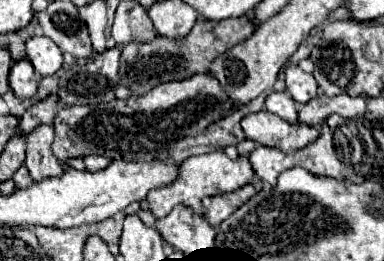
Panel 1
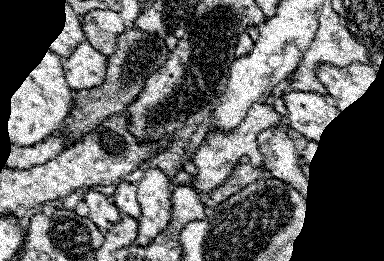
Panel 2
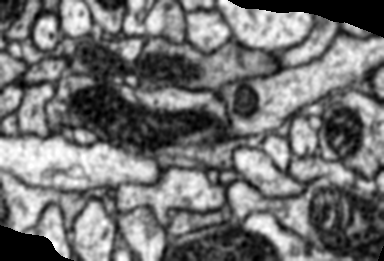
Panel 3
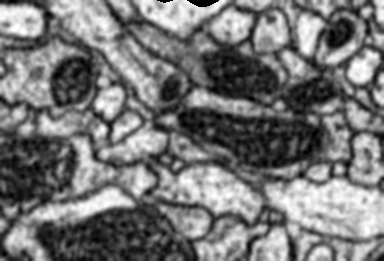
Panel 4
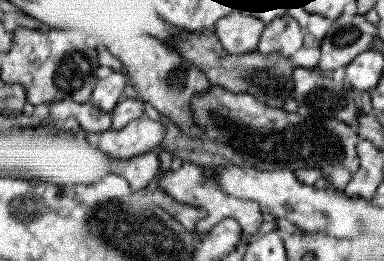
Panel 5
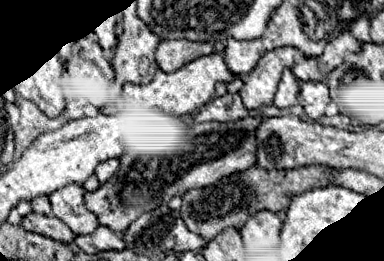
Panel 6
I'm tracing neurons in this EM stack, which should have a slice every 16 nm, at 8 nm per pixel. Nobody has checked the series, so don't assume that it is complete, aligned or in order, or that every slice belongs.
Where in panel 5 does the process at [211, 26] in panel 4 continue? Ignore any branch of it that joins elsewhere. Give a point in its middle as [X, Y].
[239, 34]

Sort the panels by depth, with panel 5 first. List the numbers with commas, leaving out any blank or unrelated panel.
5, 2, 3, 1, 6, 4

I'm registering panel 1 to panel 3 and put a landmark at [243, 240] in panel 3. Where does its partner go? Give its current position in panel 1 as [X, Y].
[282, 202]

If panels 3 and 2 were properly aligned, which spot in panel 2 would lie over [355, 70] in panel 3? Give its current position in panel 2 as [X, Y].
[15, 204]

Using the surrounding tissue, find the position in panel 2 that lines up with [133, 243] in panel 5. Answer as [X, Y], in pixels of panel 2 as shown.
[254, 234]

